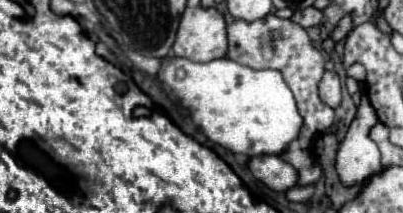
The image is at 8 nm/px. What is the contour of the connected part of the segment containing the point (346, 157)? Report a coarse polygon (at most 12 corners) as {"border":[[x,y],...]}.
{"border":[[363,95],[337,151],[345,187],[381,173],[379,149],[369,139],[377,115]]}

